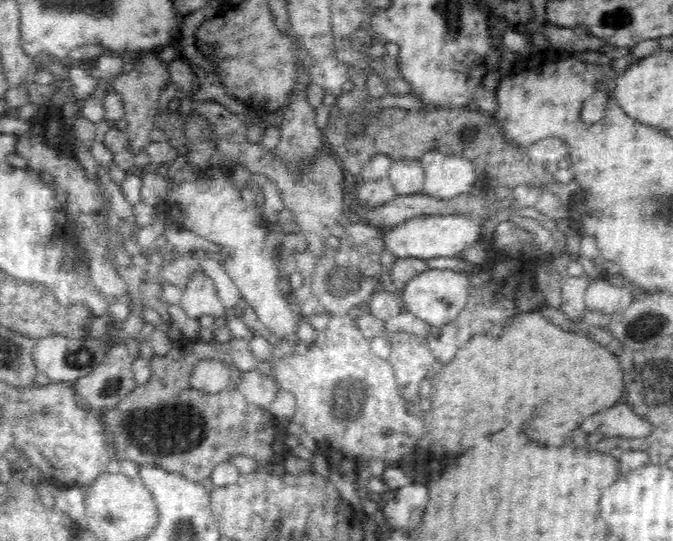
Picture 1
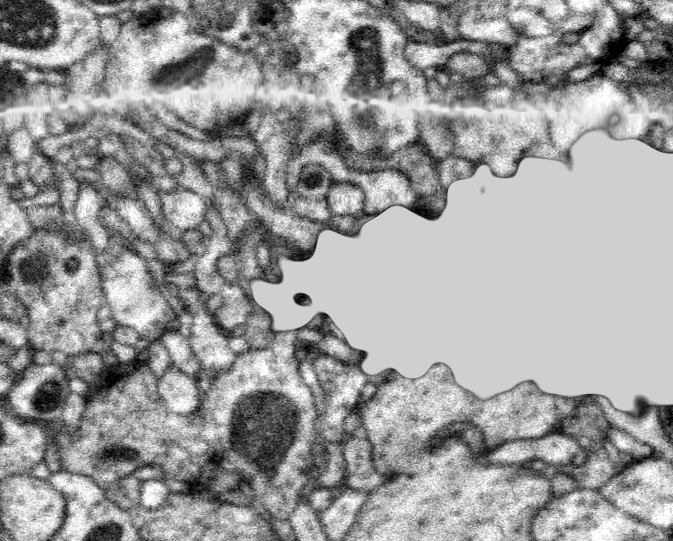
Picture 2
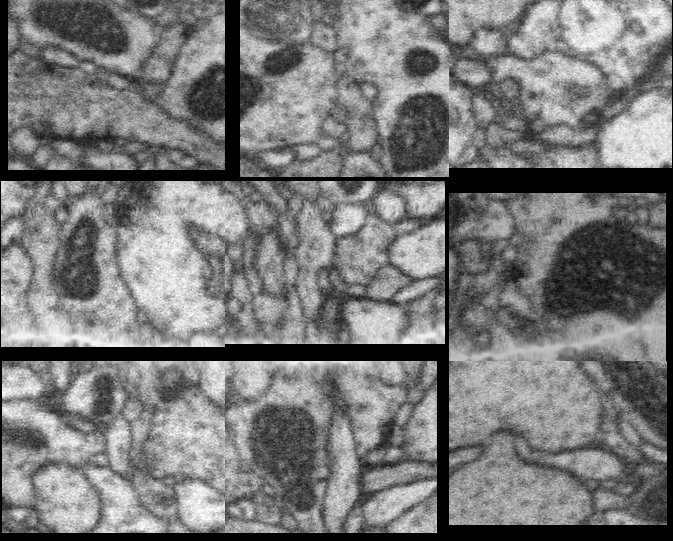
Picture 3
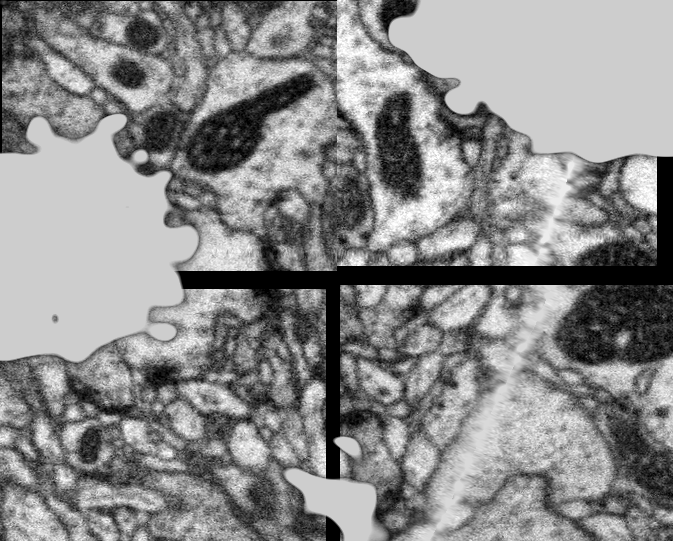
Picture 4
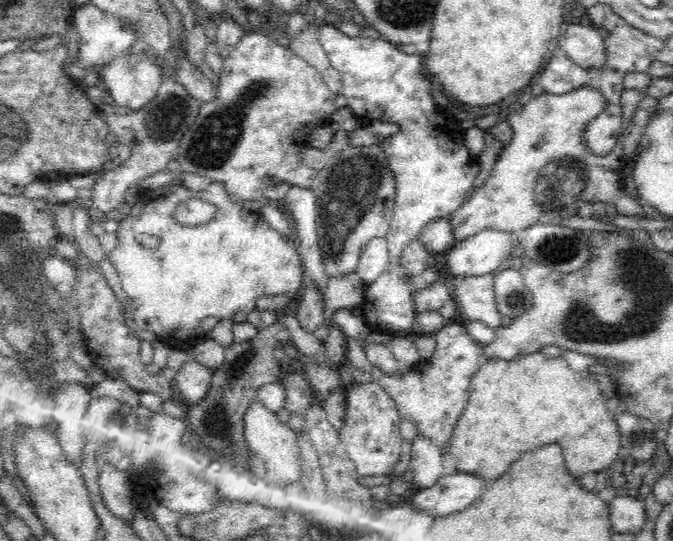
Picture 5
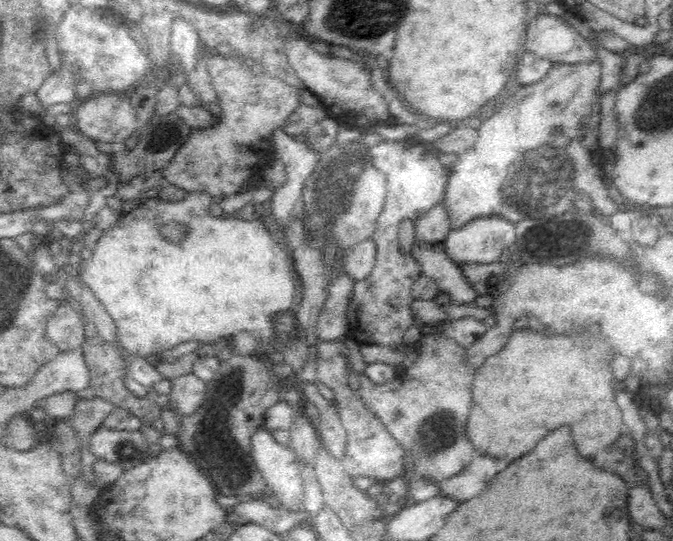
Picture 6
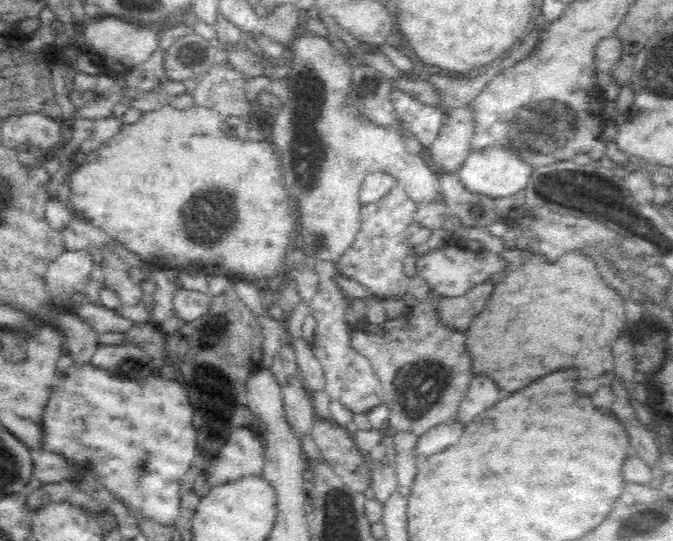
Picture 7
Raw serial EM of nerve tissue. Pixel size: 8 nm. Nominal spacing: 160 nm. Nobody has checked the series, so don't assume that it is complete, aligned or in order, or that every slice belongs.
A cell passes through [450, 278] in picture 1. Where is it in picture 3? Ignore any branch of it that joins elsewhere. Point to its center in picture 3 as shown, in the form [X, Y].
[376, 324]

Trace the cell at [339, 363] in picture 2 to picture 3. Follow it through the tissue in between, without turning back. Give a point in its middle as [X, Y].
[372, 406]

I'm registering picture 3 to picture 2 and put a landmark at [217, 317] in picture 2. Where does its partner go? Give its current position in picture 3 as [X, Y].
[245, 322]

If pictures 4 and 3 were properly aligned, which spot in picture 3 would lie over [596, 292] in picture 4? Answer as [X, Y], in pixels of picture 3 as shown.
[569, 259]

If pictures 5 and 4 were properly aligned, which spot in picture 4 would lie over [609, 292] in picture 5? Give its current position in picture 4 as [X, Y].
[616, 313]

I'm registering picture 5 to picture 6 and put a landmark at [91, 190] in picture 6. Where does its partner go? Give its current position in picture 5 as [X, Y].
[112, 163]

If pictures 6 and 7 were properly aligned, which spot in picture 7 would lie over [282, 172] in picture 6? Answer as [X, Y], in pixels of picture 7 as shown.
[291, 100]

